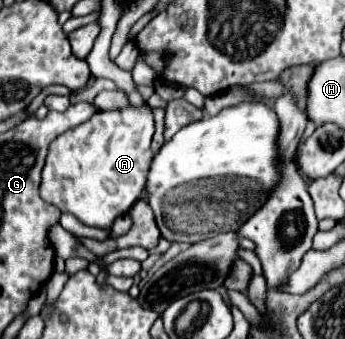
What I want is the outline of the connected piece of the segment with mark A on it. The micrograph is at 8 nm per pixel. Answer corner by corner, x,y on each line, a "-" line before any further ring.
147,104
97,112
91,120
51,142
43,168
41,196
57,204
61,212
75,214
83,224
109,230
115,218
127,214
141,196
153,158
153,132
153,108

